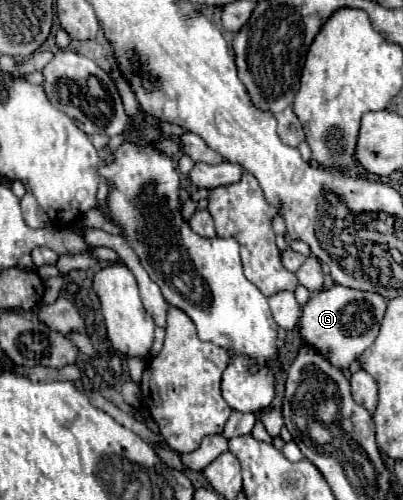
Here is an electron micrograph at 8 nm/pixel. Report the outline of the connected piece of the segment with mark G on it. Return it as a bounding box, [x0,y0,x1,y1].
[300,285,386,369]

